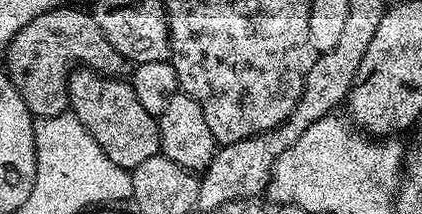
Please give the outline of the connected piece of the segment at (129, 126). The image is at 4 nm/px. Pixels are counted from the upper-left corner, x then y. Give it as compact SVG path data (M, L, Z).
M75 69L70 76L69 109L88 128L92 140L104 148L108 156L120 168L133 172L137 166L144 164L153 154L159 153L158 120L149 114L136 100L136 92L129 81L122 76L97 74L95 70Z

